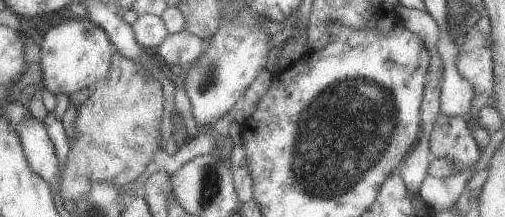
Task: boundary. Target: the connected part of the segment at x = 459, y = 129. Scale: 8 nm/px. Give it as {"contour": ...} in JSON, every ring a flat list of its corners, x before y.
{"contour":[[438,114,429,136,429,151,433,158,453,158,457,162,457,172,471,168,480,158,467,120,462,116,443,116]]}

